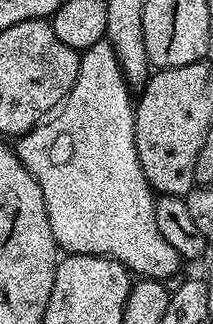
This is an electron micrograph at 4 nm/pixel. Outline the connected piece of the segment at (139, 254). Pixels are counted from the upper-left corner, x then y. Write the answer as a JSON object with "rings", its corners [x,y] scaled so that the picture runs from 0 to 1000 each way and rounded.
{"rings":[[[493,120],[455,127],[432,145],[380,154],[366,179],[357,256],[338,269],[338,281],[310,296],[310,309],[291,315],[249,358],[80,426],[75,469],[94,503],[113,503],[113,515],[131,515],[150,552],[169,552],[169,565],[188,565],[188,590],[207,602],[207,639],[225,651],[225,688],[244,701],[254,747],[268,750],[296,784],[352,781],[357,787],[526,793],[540,806],[559,806],[563,815],[592,821],[615,846],[643,849],[653,858],[779,873],[793,870],[793,855],[822,852],[817,858],[831,858],[840,852],[840,846],[831,849],[836,818],[850,821],[859,802],[854,790],[775,744],[770,725],[751,725],[751,701],[732,701],[732,639],[723,636],[732,599],[709,583],[704,568],[685,562],[685,543],[667,525],[667,506],[648,488],[638,441],[629,438],[629,327],[620,275],[615,265],[596,262],[592,238],[573,228],[573,198],[554,191],[545,157],[521,145],[512,127]]]}

